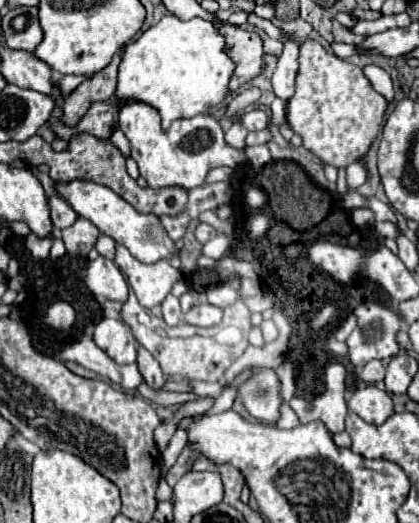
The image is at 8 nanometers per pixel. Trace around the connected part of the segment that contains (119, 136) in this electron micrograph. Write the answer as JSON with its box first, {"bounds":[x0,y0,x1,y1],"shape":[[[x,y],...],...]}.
{"bounds":[110,125,130,157],"shape":[[[114,125],[114,129],[112,129],[112,135],[110,135],[110,141],[122,151],[122,155],[124,157],[128,157],[130,155],[130,147],[128,147],[128,139],[126,139],[126,135]]]}

